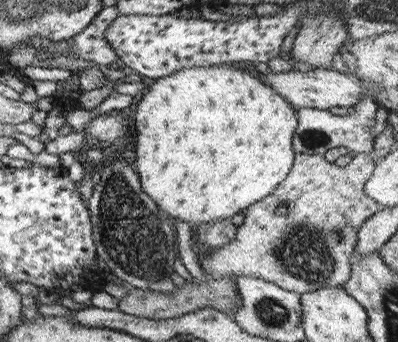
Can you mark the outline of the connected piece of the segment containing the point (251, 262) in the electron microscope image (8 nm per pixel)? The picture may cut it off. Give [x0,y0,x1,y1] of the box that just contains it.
[199,153,381,294]

